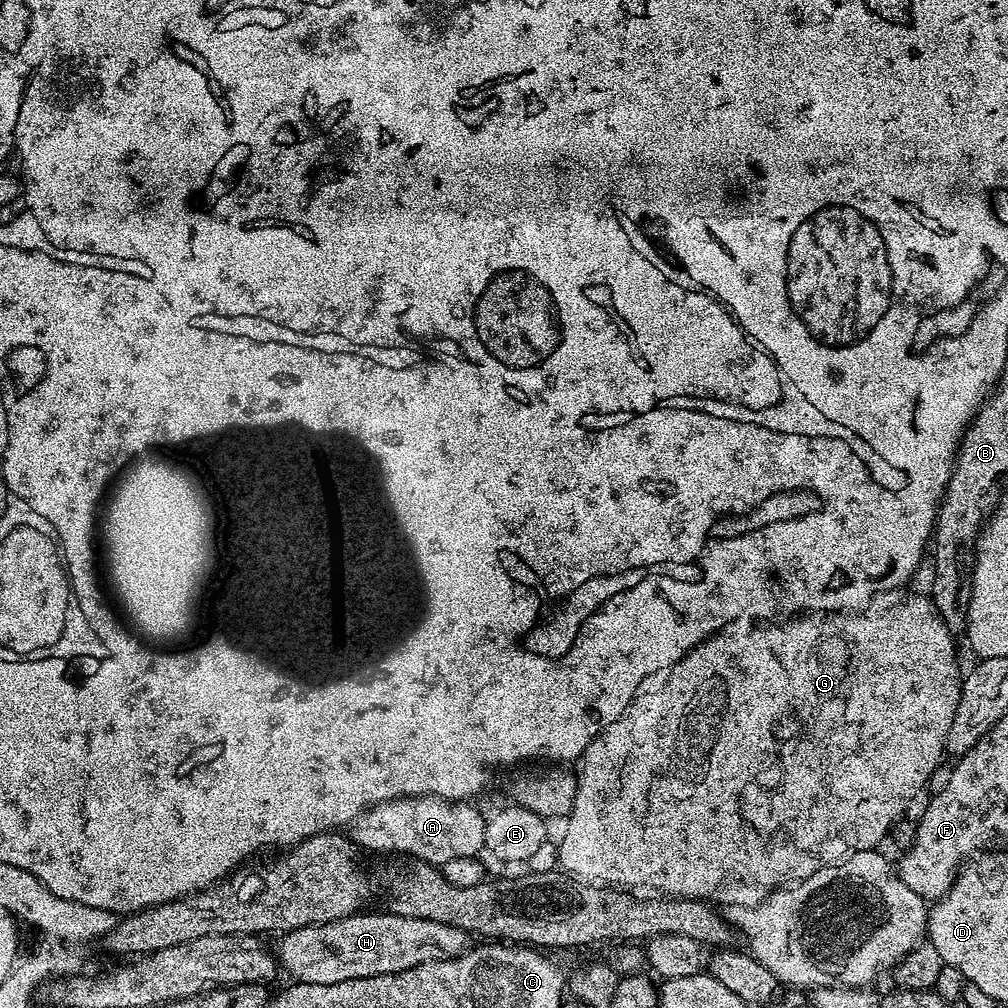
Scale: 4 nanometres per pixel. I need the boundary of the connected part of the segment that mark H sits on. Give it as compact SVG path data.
M387 910L381 912L361 911L334 922L302 926L293 932L283 933L274 947L279 965L290 972L291 979L308 985L337 985L354 978L376 977L382 974L401 973L430 961L459 959L470 947L469 933L442 922L430 922L426 918L406 918Z

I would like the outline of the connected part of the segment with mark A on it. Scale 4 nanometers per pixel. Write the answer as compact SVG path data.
M410 796L403 800L388 800L385 804L372 805L351 825L350 839L361 849L400 852L396 854L437 866L450 862L450 858L479 857L485 851L486 816L474 805L472 802L443 800L437 796Z

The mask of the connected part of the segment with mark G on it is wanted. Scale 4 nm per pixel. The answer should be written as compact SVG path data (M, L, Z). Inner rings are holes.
M884 590L884 591L881 591L881 592L880 592L880 593L879 593L879 594L877 594L877 595L875 595L875 596L873 596L873 597L871 597L871 600L870 600L870 603L869 603L869 604L868 604L868 605L867 605L867 607L865 607L865 608L864 608L864 609L863 609L863 611L861 611L861 612L860 612L860 613L859 613L859 614L824 614L824 615L821 615L821 616L820 616L820 617L819 617L819 618L817 618L817 617L816 617L816 616L815 616L815 615L812 615L812 614L800 614L800 615L797 615L797 616L796 616L796 617L795 617L795 618L788 618L788 619L785 619L785 620L784 620L784 621L783 621L783 622L772 622L772 623L769 623L769 624L767 624L767 623L764 623L764 622L760 622L760 623L757 623L757 624L756 624L756 625L755 625L755 626L756 626L756 627L757 627L757 628L740 628L740 627L744 627L744 626L736 626L736 627L732 627L732 626L729 626L729 627L726 627L726 628L721 628L721 629L720 629L720 631L719 631L719 632L715 632L715 634L714 634L714 635L712 635L712 636L710 636L710 637L708 637L708 639L707 639L707 640L703 640L703 642L701 642L701 643L700 643L700 644L699 644L699 645L698 645L698 646L694 646L694 647L693 647L693 648L692 648L692 649L691 649L691 650L689 650L689 651L688 651L688 652L687 652L687 653L686 653L686 655L685 655L685 656L684 656L684 657L682 657L682 658L681 658L681 659L680 659L680 661L679 661L679 662L677 662L677 663L676 663L676 664L675 664L675 665L674 665L674 667L672 667L672 668L670 668L670 669L668 669L668 671L667 671L667 673L666 673L666 675L665 675L665 676L664 676L664 677L663 677L663 680L664 680L664 679L665 679L665 680L664 680L664 685L662 685L662 686L661 686L661 688L656 688L656 689L654 689L654 690L653 690L653 692L647 692L647 690L644 690L644 691L641 691L641 692L640 692L640 693L639 693L639 694L638 694L638 695L637 695L637 696L635 696L635 698L634 698L634 699L632 699L632 701L631 701L631 702L630 702L630 706L629 706L629 707L628 707L628 709L627 709L627 710L626 710L626 711L625 711L625 712L624 712L624 713L623 713L623 714L622 714L622 716L621 716L621 717L620 717L620 718L618 718L618 719L617 719L617 720L615 720L615 721L614 721L614 722L613 722L613 723L612 723L612 725L610 725L610 727L609 727L609 728L604 728L604 729L603 729L603 730L601 730L601 732L599 732L599 733L598 733L598 735L597 735L597 736L596 736L596 737L595 737L595 738L593 738L593 740L592 740L592 741L591 741L591 742L590 742L590 746L586 746L586 750L585 750L585 751L584 751L584 754L583 754L583 757L582 757L582 765L583 765L583 764L584 764L584 773L582 773L582 774L581 774L581 776L578 776L578 783L577 783L577 784L576 784L576 785L575 785L575 788L574 788L574 795L573 795L573 797L572 797L572 809L571 809L571 810L569 810L569 811L568 811L568 814L567 814L567 817L566 817L566 823L568 823L568 825L566 825L566 826L565 826L565 828L564 828L564 837L562 837L562 838L561 838L561 840L558 840L558 864L559 864L559 867L560 867L560 868L561 868L561 869L563 869L563 871L564 871L564 872L565 872L565 873L567 873L567 875L569 875L569 876L571 876L571 877L573 877L573 878L575 878L575 879L576 879L576 880L577 880L577 881L580 881L580 882L583 882L583 883L586 883L586 884L594 884L594 885L600 885L600 886L607 886L607 887L610 887L610 888L615 888L615 889L617 889L617 890L623 890L623 891L625 891L625 892L631 892L631 893L633 893L633 894L655 894L655 895L656 895L656 896L657 896L657 897L660 897L660 898L679 898L679 899L681 899L681 900L703 900L703 901L707 901L707 900L708 900L708 899L709 899L709 898L712 898L712 897L708 897L708 896L712 896L712 895L714 895L714 894L715 894L715 892L716 892L716 891L718 891L718 890L719 890L719 888L720 888L720 887L722 887L722 886L723 886L723 884L724 884L724 883L726 883L726 882L727 882L727 880L737 880L737 882L738 882L738 883L740 883L740 884L749 884L749 886L750 886L750 887L752 887L752 888L768 888L768 889L764 889L764 890L775 890L775 889L777 889L777 888L782 888L782 887L785 887L785 886L791 886L791 885L794 885L794 884L798 884L798 883L800 883L800 881L801 881L801 880L805 880L805 879L806 879L806 878L810 878L810 877L811 877L811 876L812 876L812 875L814 875L814 874L815 874L815 873L816 873L816 872L817 872L817 871L818 871L818 870L822 870L822 869L823 869L823 868L826 868L826 867L828 867L828 865L829 865L829 864L838 864L838 863L840 863L840 861L841 861L841 860L843 860L843 859L844 859L844 857L845 857L845 856L847 856L847 855L849 855L849 854L851 854L851 853L853 853L853 852L871 852L871 851L873 851L873 850L876 850L876 849L879 849L879 848L880 848L880 847L881 847L881 845L880 845L880 843L882 843L882 842L883 842L883 840L884 840L884 835L886 835L886 834L887 834L887 832L888 832L888 831L890 831L890 830L891 830L891 828L892 828L892 827L894 827L894 826L895 826L895 824L896 824L896 819L898 819L898 818L899 818L899 816L900 816L900 815L902 815L902 814L903 814L903 812L904 812L904 811L906 811L906 810L907 810L907 808L908 808L908 803L910 803L910 802L911 802L911 800L912 800L912 799L914 799L914 798L915 798L915 796L916 796L916 795L918 795L918 794L919 794L919 792L920 792L920 791L922 791L922 790L923 790L923 788L924 788L924 787L926 787L926 786L927 786L927 784L928 784L928 779L930 779L930 778L931 778L931 776L932 776L932 775L934 775L934 774L935 774L935 772L936 772L936 767L938 767L938 766L939 766L939 764L940 764L940 759L942 759L942 758L943 758L943 759L945 759L945 756L946 756L946 749L945 749L945 747L944 747L944 743L945 743L945 742L946 742L946 738L947 738L947 737L948 737L948 735L949 735L949 734L950 734L950 722L954 722L954 714L955 714L955 713L956 713L956 711L957 711L957 710L958 710L958 702L959 702L959 701L960 701L960 686L961 686L961 683L962 683L962 671L961 671L961 672L960 672L960 664L959 664L959 662L958 662L958 661L956 661L956 644L955 644L955 642L954 642L954 641L952 641L952 640L955 640L955 639L954 639L954 633L953 633L953 632L951 632L951 630L950 630L950 629L948 629L948 627L947 627L947 626L946 626L946 622L945 622L945 621L944 621L944 619L943 619L943 618L941 618L941 617L940 617L940 613L939 613L939 612L937 612L937 611L936 611L936 606L935 606L935 604L933 604L933 603L932 603L932 601L931 601L931 599L929 599L929 597L928 597L928 596L927 596L927 595L924 595L924 596L919 596L919 594L918 594L918 593L916 593L916 592L908 592L908 591L909 591L909 590Z

